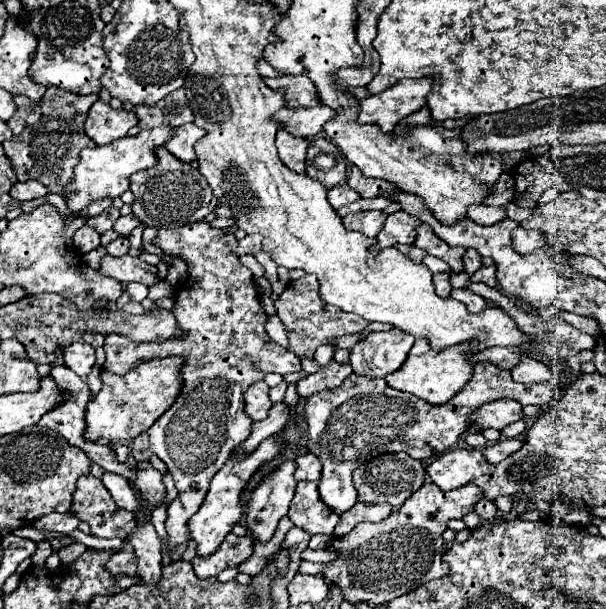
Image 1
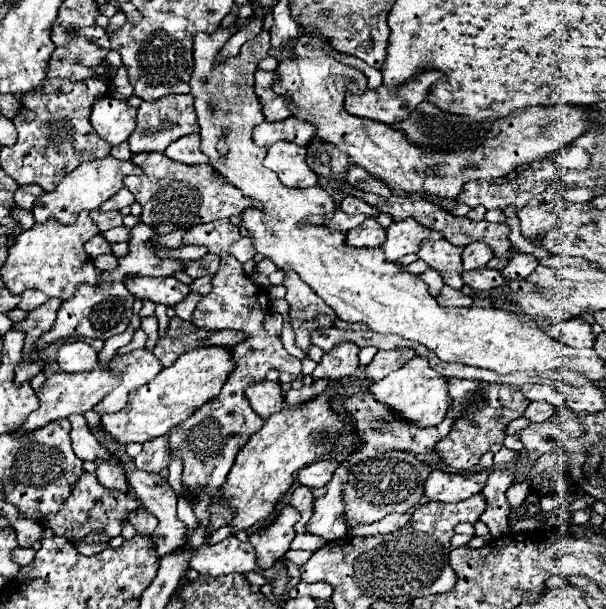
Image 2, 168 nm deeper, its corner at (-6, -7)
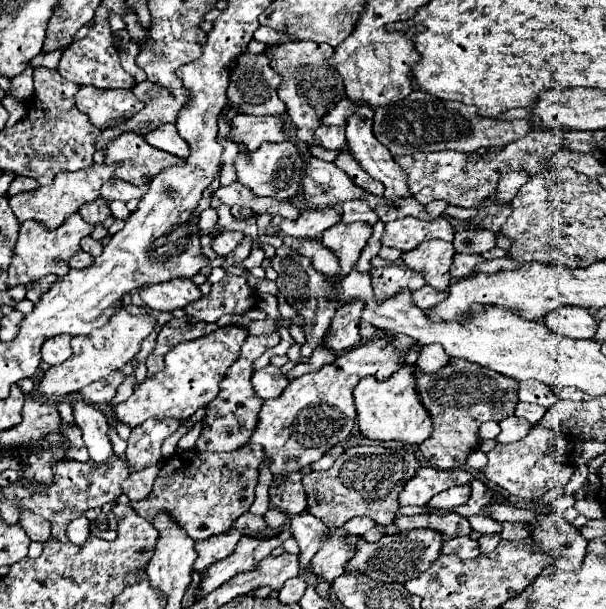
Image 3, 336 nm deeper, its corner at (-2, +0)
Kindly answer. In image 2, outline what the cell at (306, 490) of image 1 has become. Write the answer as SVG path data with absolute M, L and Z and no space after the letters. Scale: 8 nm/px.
M298 486L294 492L292 492L292 500L290 500L292 506L296 506L302 514L300 522L294 526L298 534L306 534L306 526L310 522L310 516L314 512L314 496L312 496L312 490L308 486Z

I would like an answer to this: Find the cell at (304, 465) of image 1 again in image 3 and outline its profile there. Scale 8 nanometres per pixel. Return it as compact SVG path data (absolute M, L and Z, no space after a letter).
M334 445L332 449L328 449L314 465L310 465L310 469L312 471L322 471L322 469L328 469L338 457L342 455L342 445Z

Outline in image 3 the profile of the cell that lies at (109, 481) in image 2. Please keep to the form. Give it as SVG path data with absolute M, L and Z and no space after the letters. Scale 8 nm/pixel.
M74 401L72 413L74 413L76 425L84 433L84 445L86 445L90 457L96 463L106 463L114 455L114 451L112 451L112 445L110 445L108 435L106 435L108 423L106 423L104 413L100 409L94 409L94 405L88 405L84 401Z

